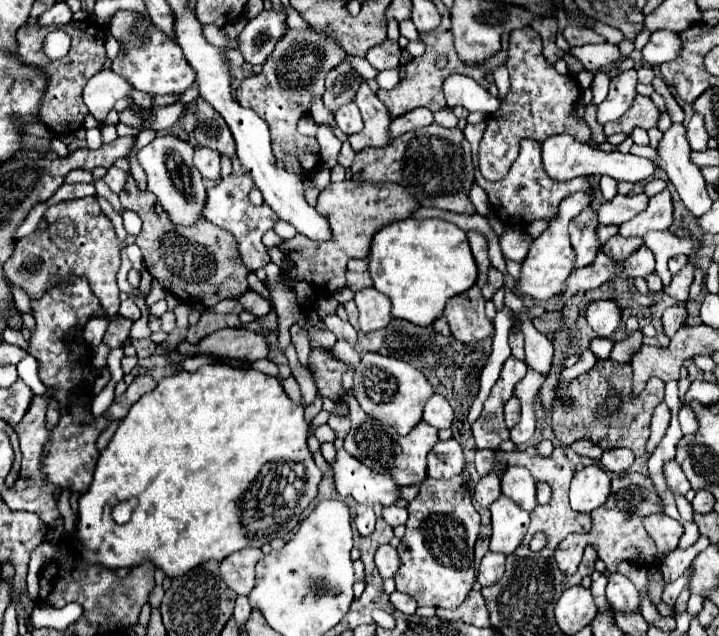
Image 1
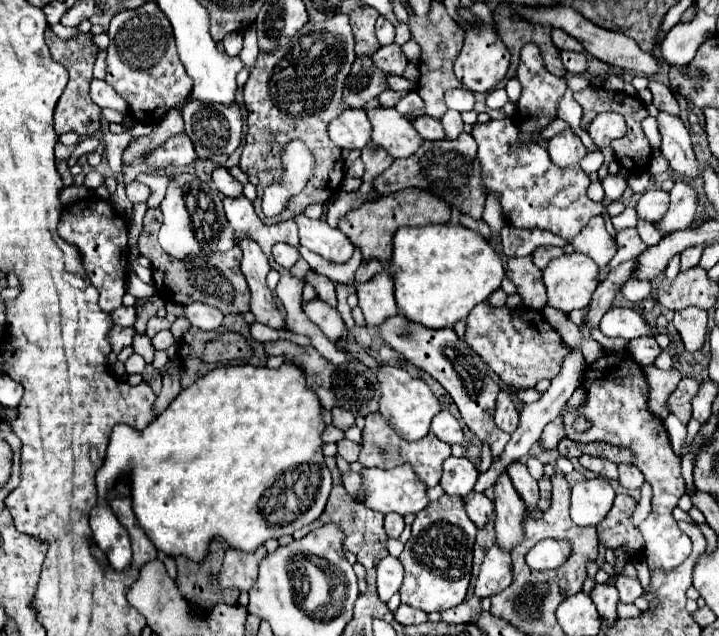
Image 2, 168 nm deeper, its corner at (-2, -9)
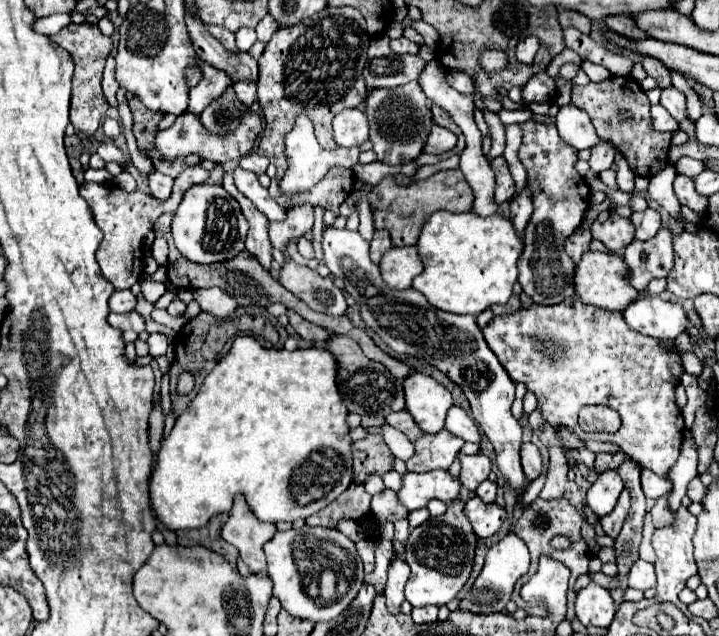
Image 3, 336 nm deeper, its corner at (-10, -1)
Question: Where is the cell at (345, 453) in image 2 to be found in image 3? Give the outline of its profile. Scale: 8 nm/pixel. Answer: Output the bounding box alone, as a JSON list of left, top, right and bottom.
[352,434,392,482]

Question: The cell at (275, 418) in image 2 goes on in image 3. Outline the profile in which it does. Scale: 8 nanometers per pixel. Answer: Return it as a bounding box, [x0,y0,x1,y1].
[150,336,352,532]

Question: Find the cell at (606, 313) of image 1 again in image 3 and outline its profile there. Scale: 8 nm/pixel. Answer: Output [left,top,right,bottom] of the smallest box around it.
[622,296,686,340]

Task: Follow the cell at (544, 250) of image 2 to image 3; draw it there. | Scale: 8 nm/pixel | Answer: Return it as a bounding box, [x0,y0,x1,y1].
[564,230,592,264]

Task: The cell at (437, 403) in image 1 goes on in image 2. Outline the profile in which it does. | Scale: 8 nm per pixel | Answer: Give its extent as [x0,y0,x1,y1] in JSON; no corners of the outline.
[432,410,464,444]

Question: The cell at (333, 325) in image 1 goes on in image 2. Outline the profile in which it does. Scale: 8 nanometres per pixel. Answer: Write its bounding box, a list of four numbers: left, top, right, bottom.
[302,298,344,342]

